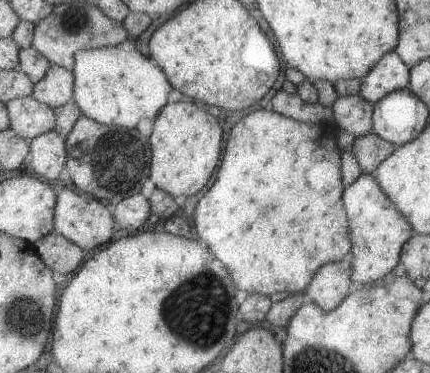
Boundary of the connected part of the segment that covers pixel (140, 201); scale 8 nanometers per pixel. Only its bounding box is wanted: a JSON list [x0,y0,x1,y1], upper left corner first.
[114,193,153,234]

